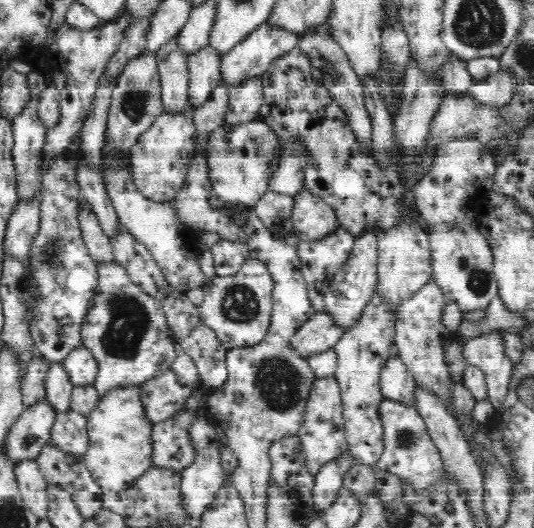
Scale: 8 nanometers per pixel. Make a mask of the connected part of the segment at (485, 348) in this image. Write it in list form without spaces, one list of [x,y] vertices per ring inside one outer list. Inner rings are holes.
[[[492,330],[489,333],[481,334],[477,337],[465,339],[462,356],[468,366],[479,368],[486,377],[486,386],[488,389],[487,399],[493,405],[495,410],[499,410],[510,390],[511,377],[514,370],[512,363],[504,354],[504,345],[500,342],[499,335],[501,330]]]

